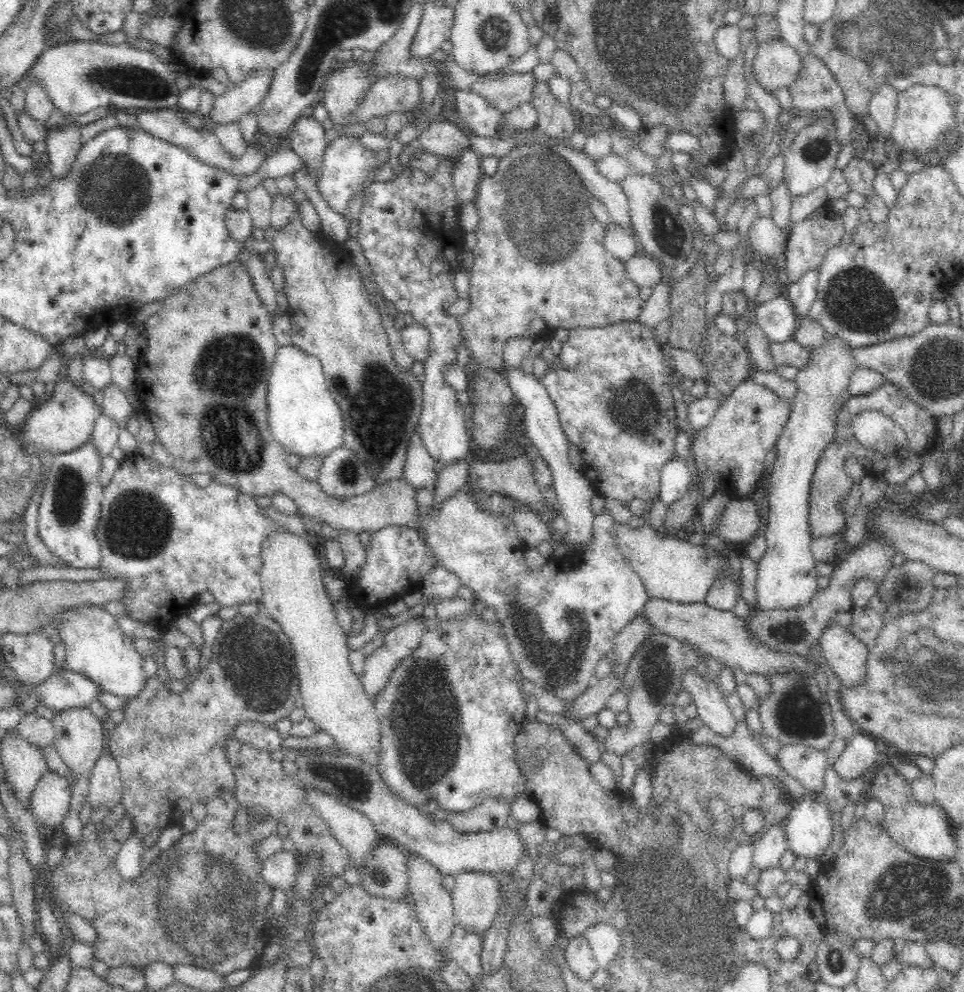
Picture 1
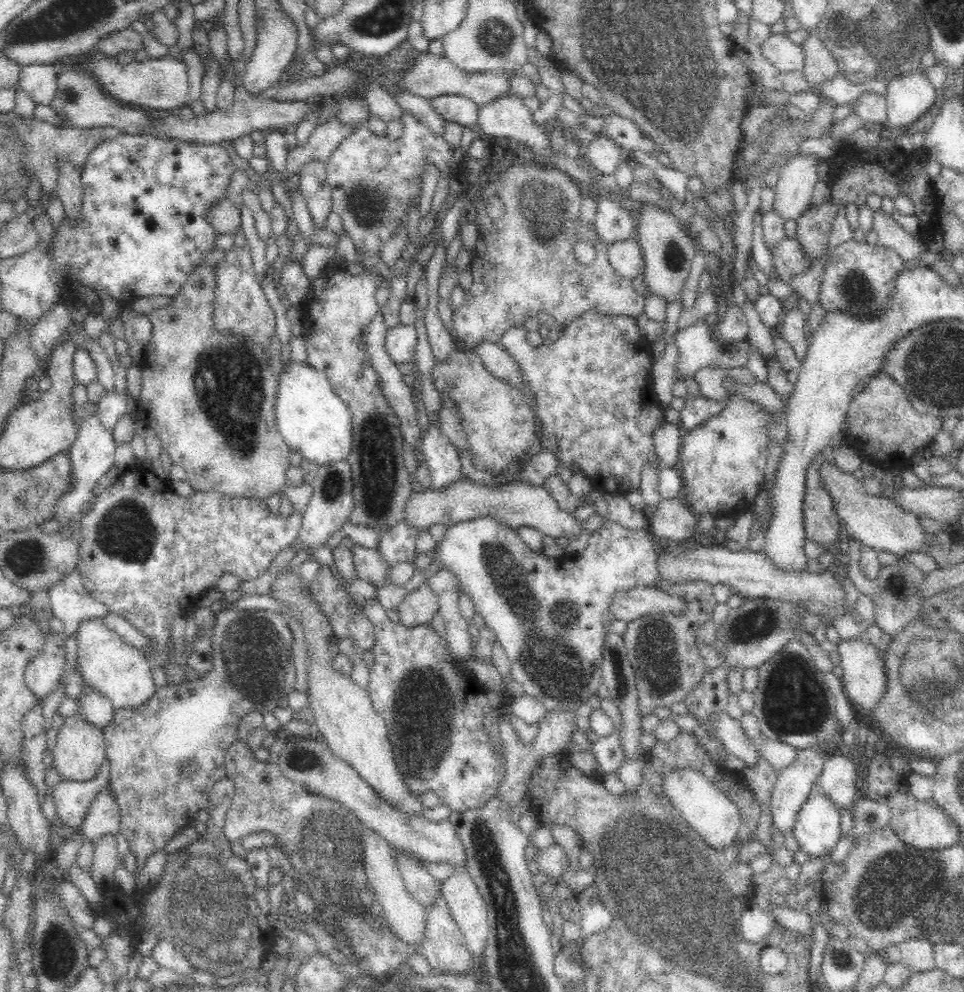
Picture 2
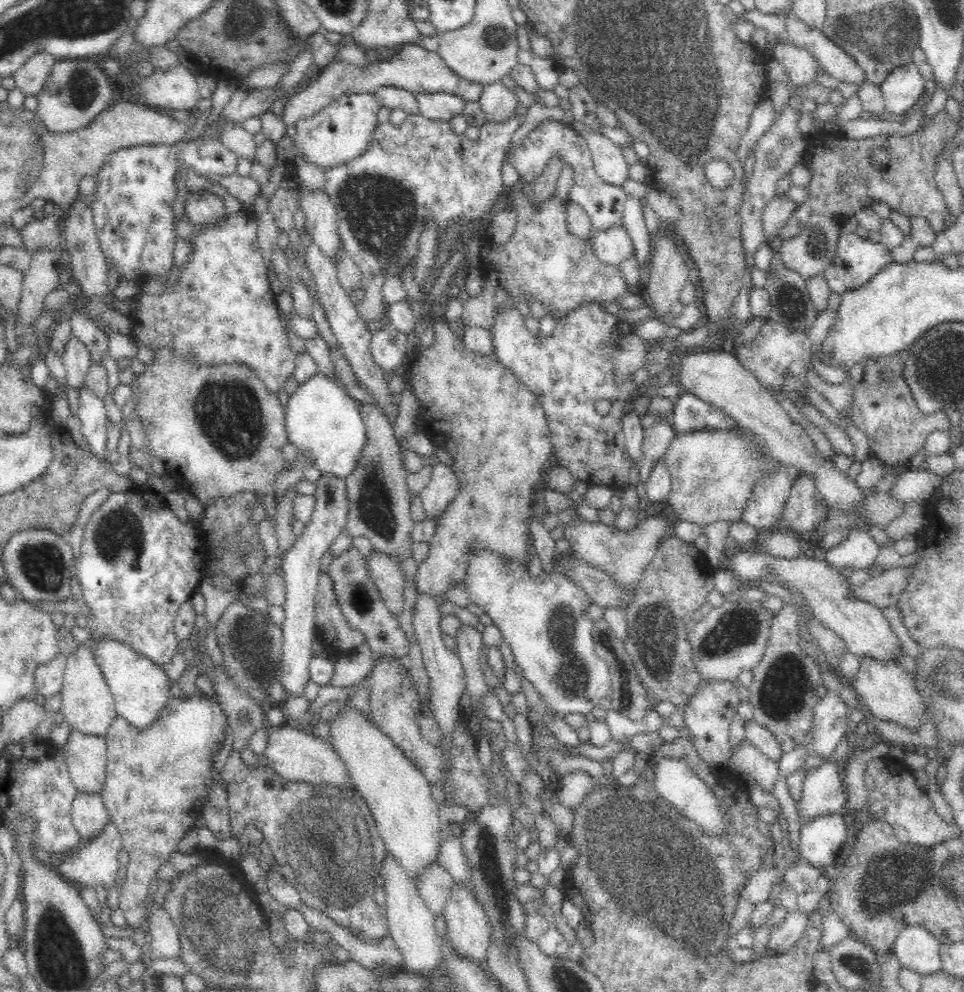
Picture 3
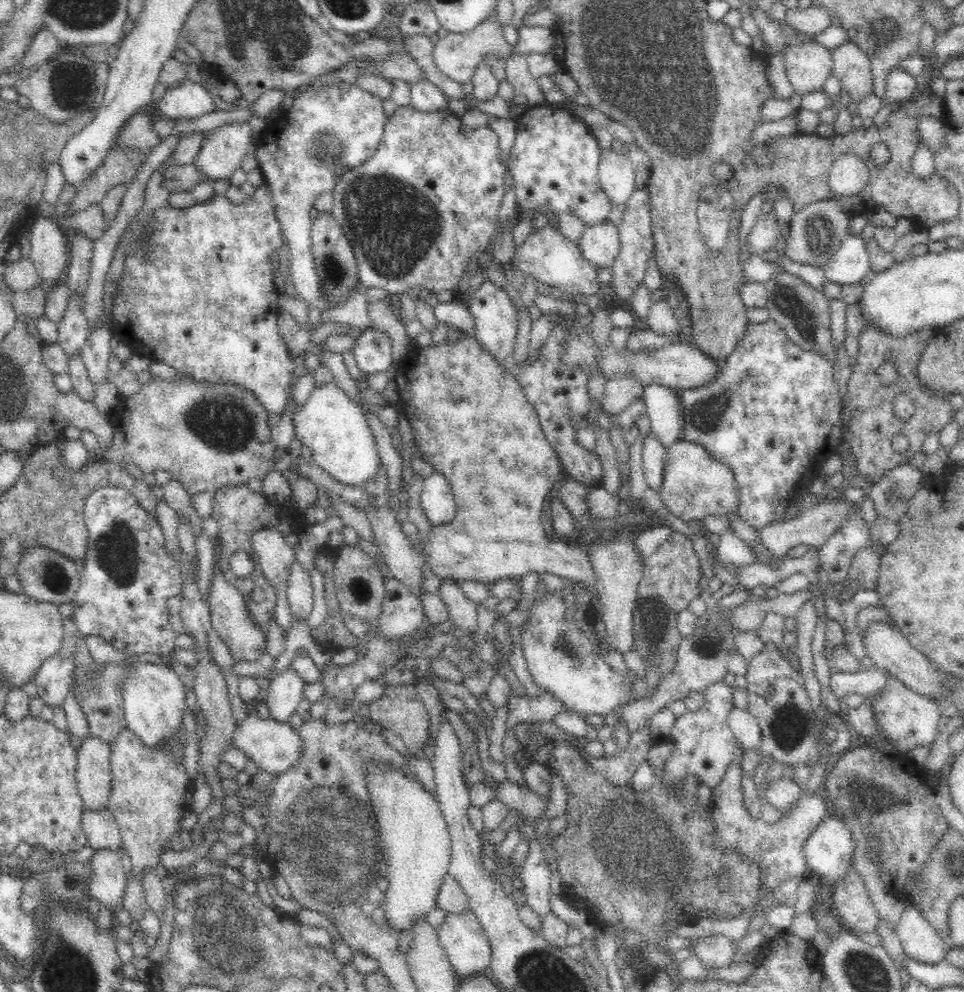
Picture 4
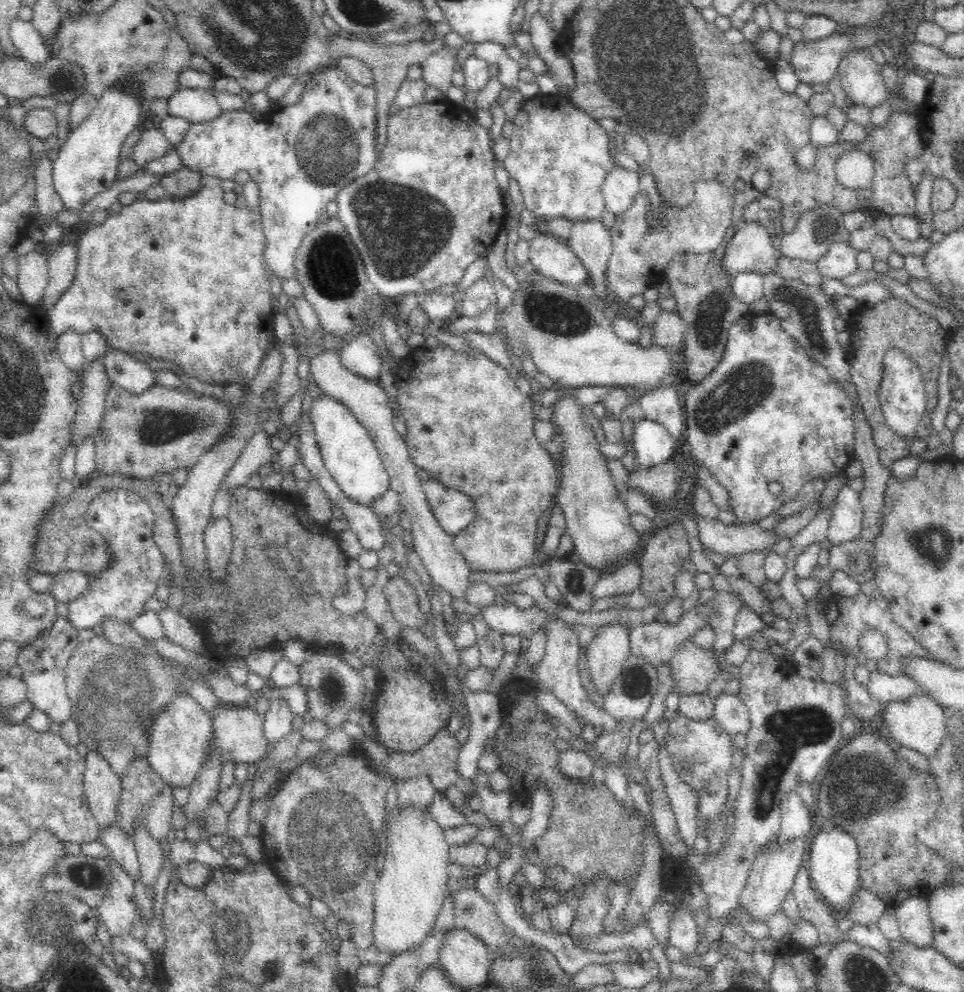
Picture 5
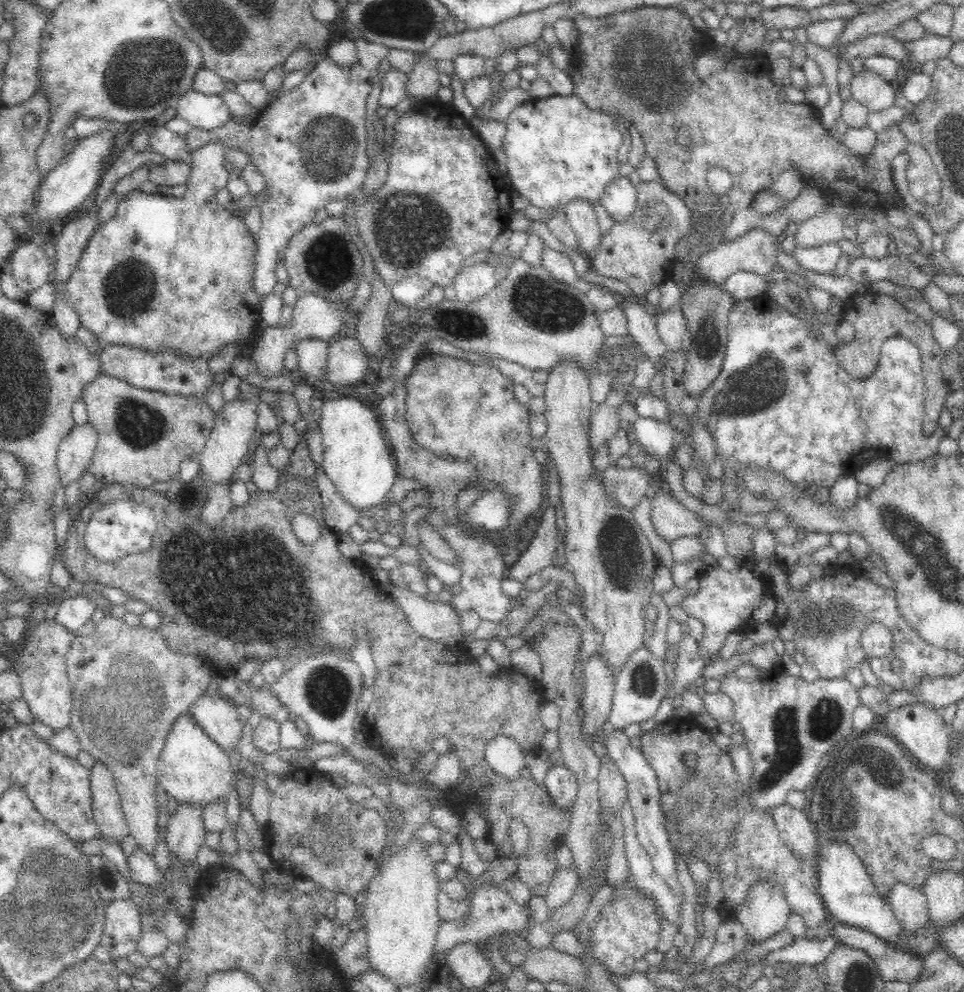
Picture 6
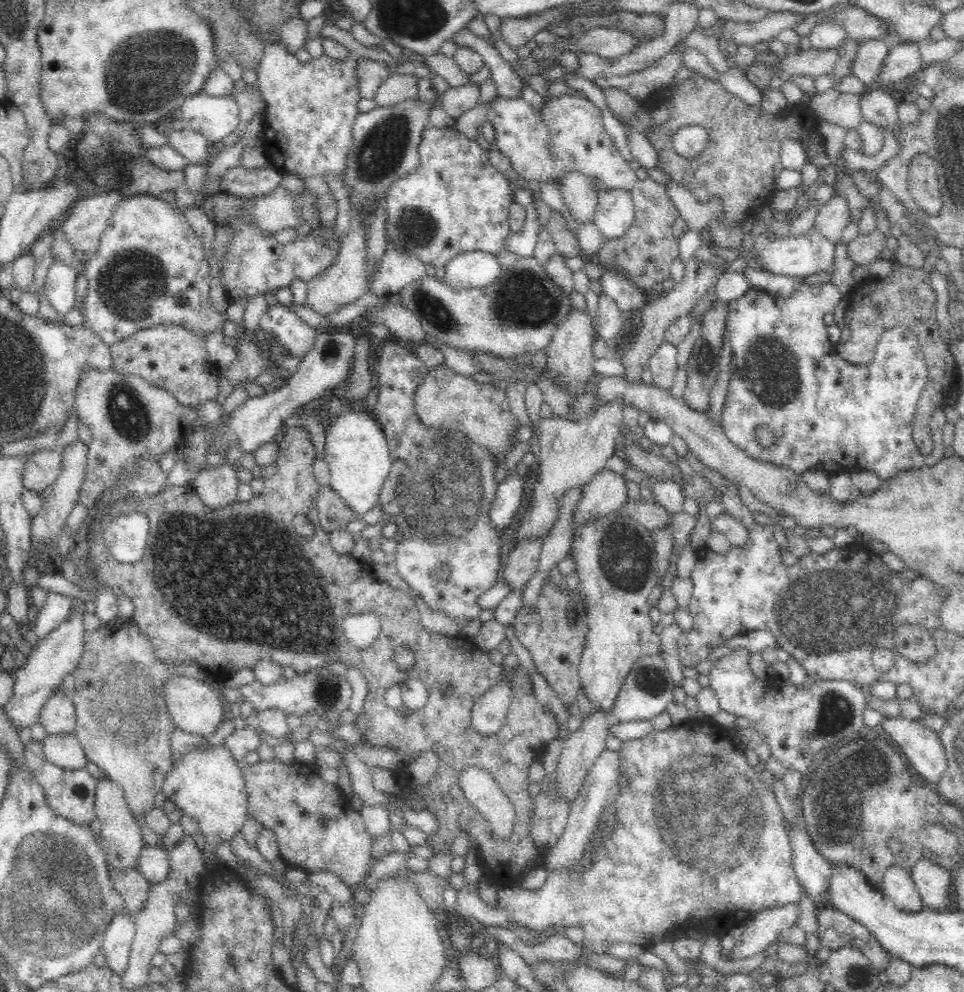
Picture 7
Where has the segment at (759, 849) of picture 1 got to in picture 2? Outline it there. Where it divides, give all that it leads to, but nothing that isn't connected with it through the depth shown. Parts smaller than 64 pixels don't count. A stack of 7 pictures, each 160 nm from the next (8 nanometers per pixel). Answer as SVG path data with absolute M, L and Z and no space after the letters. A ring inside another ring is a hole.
M815 748L798 751L796 762L794 762L790 768L786 768L786 770L782 770L782 772L778 774L774 788L771 790L770 816L773 825L772 833L776 831L785 838L788 833L793 832L798 812L800 812L802 804L804 804L806 798L808 798L808 792L810 792L812 782L822 773L825 760L829 758L830 754L831 753L827 753L825 755L825 752L815 750Z

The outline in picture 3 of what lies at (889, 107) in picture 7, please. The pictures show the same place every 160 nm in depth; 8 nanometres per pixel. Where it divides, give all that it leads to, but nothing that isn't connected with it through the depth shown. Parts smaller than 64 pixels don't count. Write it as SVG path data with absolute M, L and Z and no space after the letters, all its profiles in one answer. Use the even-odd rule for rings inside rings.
M791 11L785 20L788 41L810 52L822 72L828 73L840 82L861 84L865 81L864 73L856 61L846 51L828 40L821 29L810 28Z

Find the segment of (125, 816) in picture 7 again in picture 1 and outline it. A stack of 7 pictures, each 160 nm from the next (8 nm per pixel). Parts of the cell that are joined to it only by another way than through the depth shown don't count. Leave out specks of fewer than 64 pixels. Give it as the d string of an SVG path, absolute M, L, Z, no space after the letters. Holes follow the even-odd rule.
M73 707L61 712L58 712L51 719L53 725L54 737L53 746L56 748L56 753L62 759L62 762L72 770L77 787L71 792L70 808L74 812L79 812L80 804L84 802L89 793L88 780L90 772L97 764L98 758L103 750L103 733L106 730L106 724L87 707Z

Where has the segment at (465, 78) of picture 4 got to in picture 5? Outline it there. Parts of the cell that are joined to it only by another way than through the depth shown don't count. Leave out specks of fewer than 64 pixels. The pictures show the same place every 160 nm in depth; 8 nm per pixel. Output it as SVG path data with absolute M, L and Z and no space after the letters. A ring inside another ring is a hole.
M442 46L440 50L432 52L422 63L424 82L447 91L452 86L452 75L462 66L456 64L457 50L460 48Z

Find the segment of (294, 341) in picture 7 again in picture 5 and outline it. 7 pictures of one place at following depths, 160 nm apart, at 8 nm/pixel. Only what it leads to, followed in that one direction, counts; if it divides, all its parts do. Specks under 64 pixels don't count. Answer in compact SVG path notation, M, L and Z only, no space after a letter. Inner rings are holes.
M324 352L316 358L312 358L311 363L309 374L312 381L322 390L323 394L333 396L345 404L373 437L374 444L379 450L385 469L389 474L389 488L400 496L399 503L404 506L411 519L410 531L413 534L414 552L421 558L433 584L444 590L452 598L452 601L458 599L467 602L466 591L470 586L468 581L471 573L470 567L462 559L462 555L454 549L452 537L442 530L430 510L430 505L426 502L423 482L416 475L418 468L411 461L406 441L394 429L394 418L391 405L388 403L388 394L378 381L370 381L346 369L342 365L342 359L338 353Z

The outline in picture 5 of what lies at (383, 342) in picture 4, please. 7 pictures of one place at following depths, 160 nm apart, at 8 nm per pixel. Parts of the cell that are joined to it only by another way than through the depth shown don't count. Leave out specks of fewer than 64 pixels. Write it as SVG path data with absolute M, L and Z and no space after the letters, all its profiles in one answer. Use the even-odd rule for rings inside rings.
M369 332L352 335L352 340L339 354L346 369L370 381L379 379L383 360Z

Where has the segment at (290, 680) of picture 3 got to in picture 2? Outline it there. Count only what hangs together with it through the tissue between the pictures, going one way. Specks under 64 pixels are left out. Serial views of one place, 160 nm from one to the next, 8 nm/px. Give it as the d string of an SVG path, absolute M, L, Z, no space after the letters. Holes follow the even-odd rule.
M347 459L319 465L315 479L307 488L309 495L302 506L302 520L296 540L301 541L301 544L306 544L306 547L316 549L320 547L320 544L324 544L345 522L348 522L354 508L354 482L351 466Z

